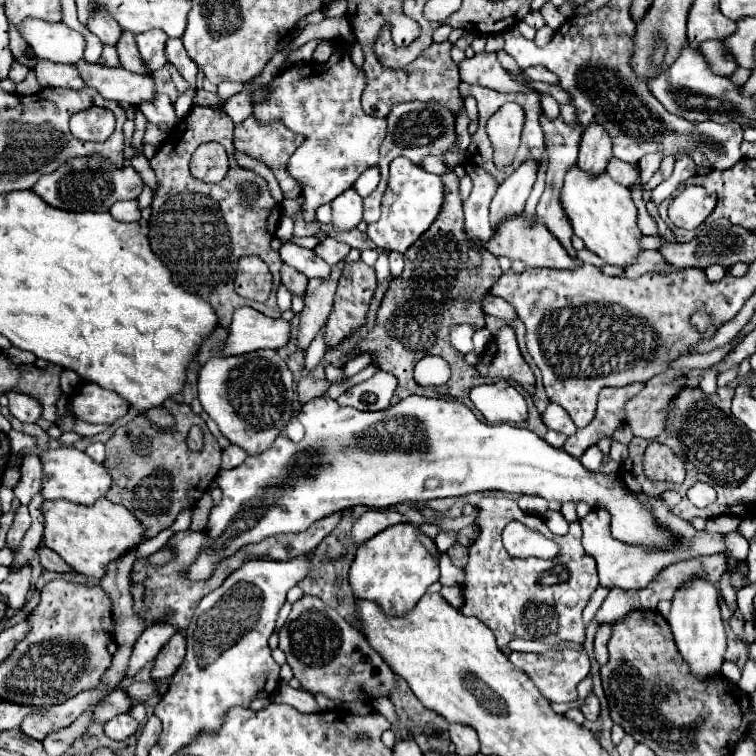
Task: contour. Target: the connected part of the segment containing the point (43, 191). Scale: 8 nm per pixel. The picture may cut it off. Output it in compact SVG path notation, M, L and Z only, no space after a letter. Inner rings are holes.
M92 156L92 158L72 158L72 162L66 162L56 172L42 176L32 190L54 208L72 212L86 212L86 210L108 212L110 206L118 200L138 198L142 188L144 188L142 176L136 174L132 166L124 166L124 170L114 170L114 166L108 166L104 158Z

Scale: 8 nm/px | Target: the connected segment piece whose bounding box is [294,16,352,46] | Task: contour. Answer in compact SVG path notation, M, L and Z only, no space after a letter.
M324 18L320 24L310 24L306 26L300 36L294 40L294 46L306 44L308 40L332 40L336 38L336 34L340 34L340 38L352 38L352 28L348 26L346 18Z

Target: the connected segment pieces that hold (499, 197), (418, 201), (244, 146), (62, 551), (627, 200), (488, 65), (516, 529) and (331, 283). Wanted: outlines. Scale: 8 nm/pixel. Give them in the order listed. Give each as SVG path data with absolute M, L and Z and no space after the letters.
M528 160L522 162L508 180L504 180L492 198L490 204L490 218L492 218L492 228L498 226L502 218L508 218L512 214L520 214L524 210L524 202L532 192L532 186L536 182L536 172L538 172L538 162Z
M394 158L390 162L388 188L382 198L382 216L378 222L368 224L368 238L384 250L406 252L412 242L416 242L416 238L436 220L442 206L442 192L444 186L440 176L426 172L408 158Z
M250 116L250 118L246 118L240 126L236 126L236 130L234 130L234 146L236 146L236 150L240 150L240 152L248 154L250 158L260 160L260 162L264 162L268 168L272 168L274 176L276 176L278 182L280 182L280 188L282 188L284 196L300 196L300 194L302 194L302 186L290 176L290 172L288 172L288 168L286 168L288 158L294 154L294 150L296 150L302 142L304 142L304 138L300 138L300 134L288 130L288 128L284 126L284 122L278 122L278 120L274 120L274 122L270 122L270 124L262 124L262 122L256 120L254 116Z
M106 498L96 500L92 506L74 504L68 500L44 500L44 546L58 552L66 564L76 572L82 572L90 578L102 578L108 562L118 560L126 550L142 542L142 526L136 518L120 504L108 502Z
M574 164L566 172L564 186L560 190L560 204L572 224L574 234L584 240L590 252L598 254L608 264L624 268L640 252L638 240L642 238L642 232L636 226L636 206L632 202L630 188L614 182L608 172L592 176Z
M480 52L474 58L466 58L458 64L460 78L466 84L478 84L500 92L524 92L530 90L524 84L518 84L510 78L510 74L502 68L494 52Z
M510 522L504 528L504 548L514 558L538 556L538 558L554 558L558 556L558 544L546 538L540 532L528 530L522 522Z
M338 262L332 266L328 278L312 278L308 282L308 290L304 296L304 310L300 312L300 328L298 328L298 340L296 340L298 348L302 350L308 348L310 342L316 338L316 334L322 330L332 310L332 298L334 298L342 268L344 268L344 262Z

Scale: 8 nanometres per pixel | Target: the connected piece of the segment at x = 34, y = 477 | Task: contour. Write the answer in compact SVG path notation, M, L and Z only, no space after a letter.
M26 454L20 466L20 472L22 472L22 482L14 488L14 494L22 504L28 504L30 498L34 498L34 494L40 492L42 488L44 474L42 474L40 458L34 454Z

